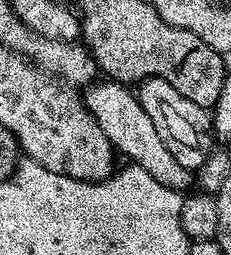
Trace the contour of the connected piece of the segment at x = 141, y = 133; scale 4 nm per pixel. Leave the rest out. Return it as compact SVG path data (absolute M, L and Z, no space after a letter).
M110 79L101 81L86 92L85 100L87 108L94 114L99 126L110 139L112 148L122 156L124 153L128 162L149 171L149 175L153 175L153 179L157 179L157 183L170 189L187 191L191 185L191 177L193 177L192 170L177 163L177 159L173 157L169 147L165 147L161 135L157 135L157 127L153 127L153 119L149 119L149 115L145 115L145 107L141 107L138 96L132 90L130 93L127 90L130 88L126 84Z

